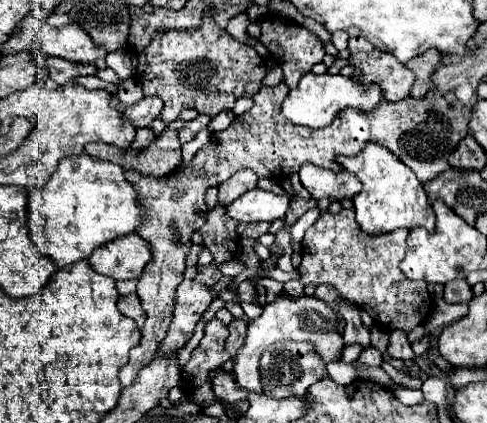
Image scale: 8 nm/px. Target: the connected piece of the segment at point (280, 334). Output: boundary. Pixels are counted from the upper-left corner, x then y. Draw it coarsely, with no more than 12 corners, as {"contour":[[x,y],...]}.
{"contour":[[283,297],[249,323],[235,383],[261,393],[259,359],[285,339],[329,363],[345,347],[325,301]]}

